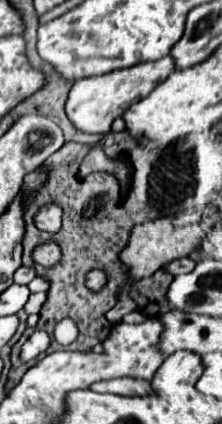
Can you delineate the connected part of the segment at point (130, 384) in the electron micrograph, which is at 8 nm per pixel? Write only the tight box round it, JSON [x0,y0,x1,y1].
[89,377,151,395]

